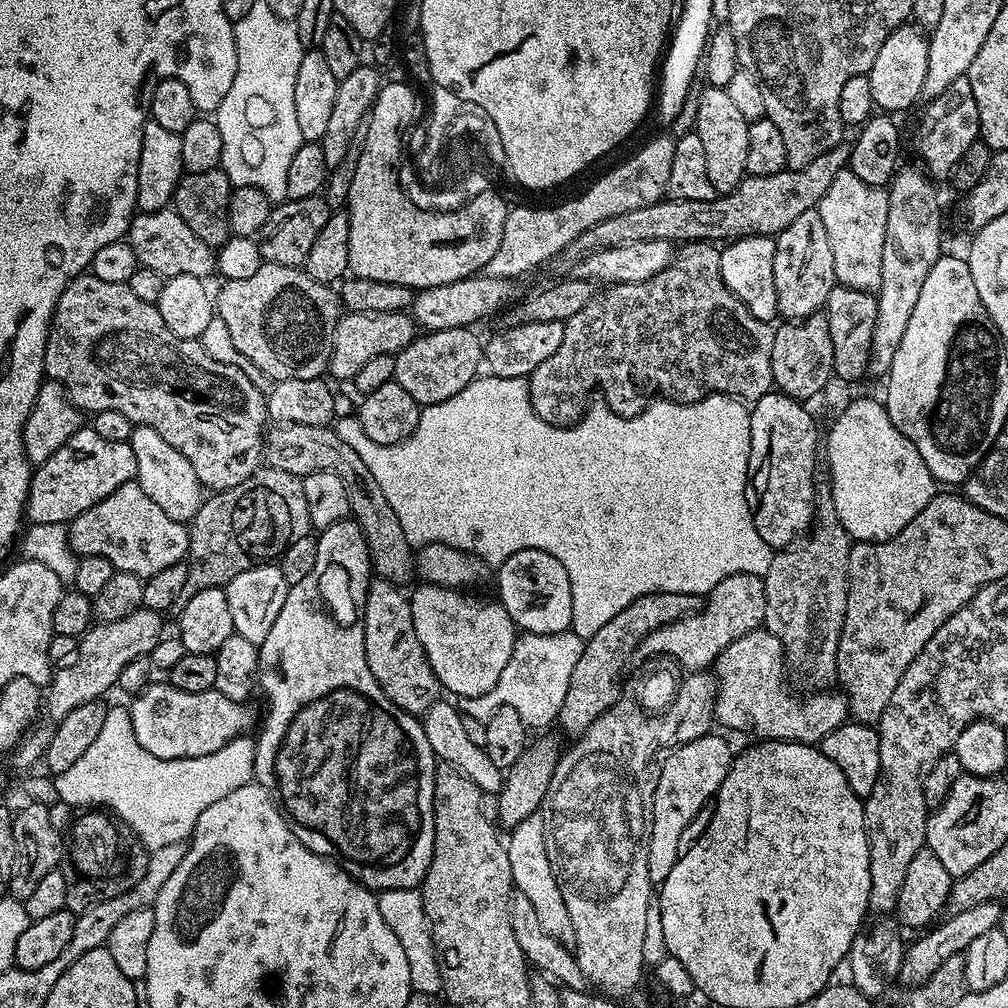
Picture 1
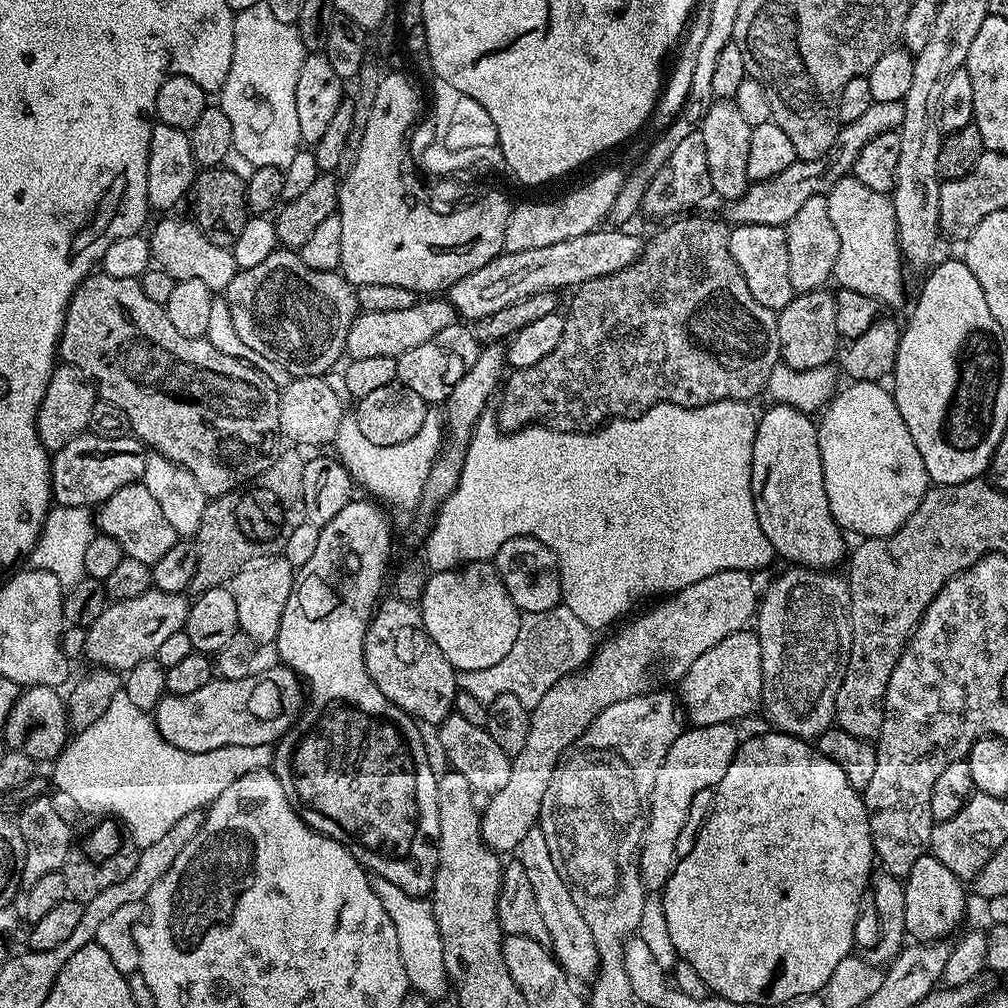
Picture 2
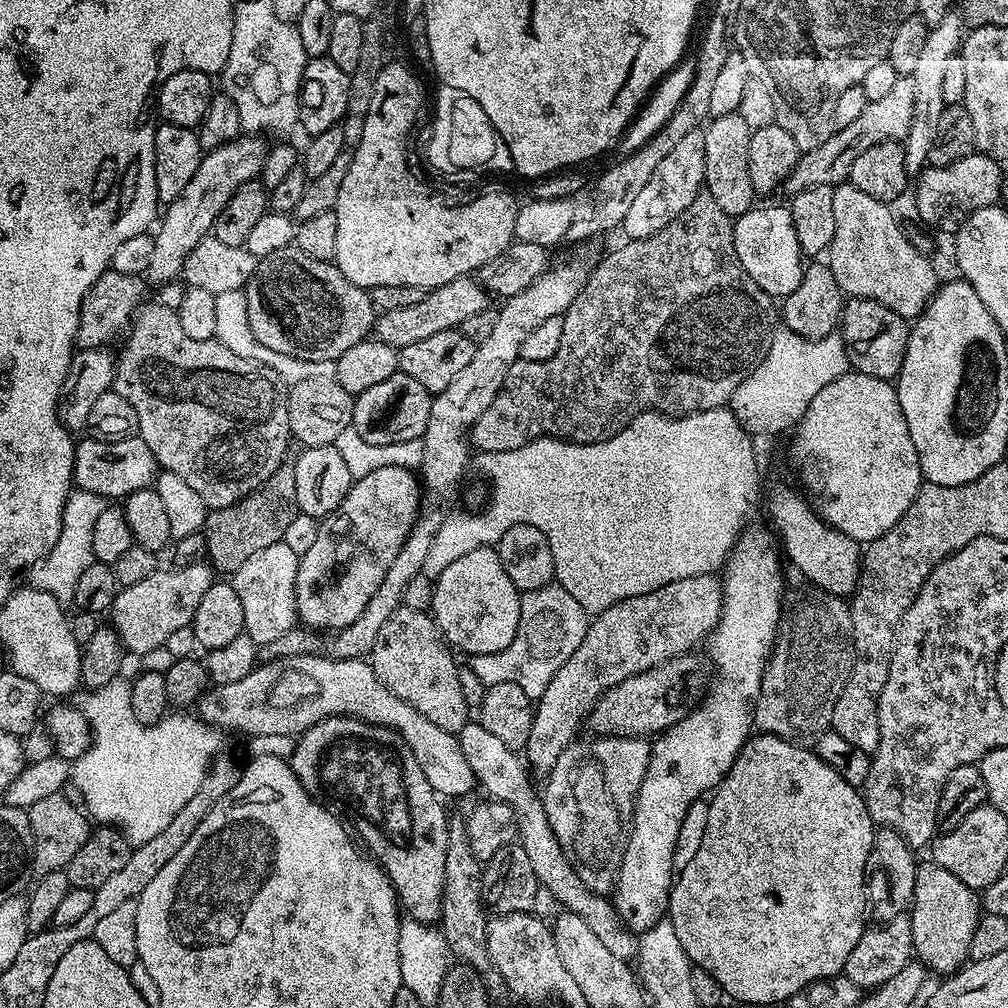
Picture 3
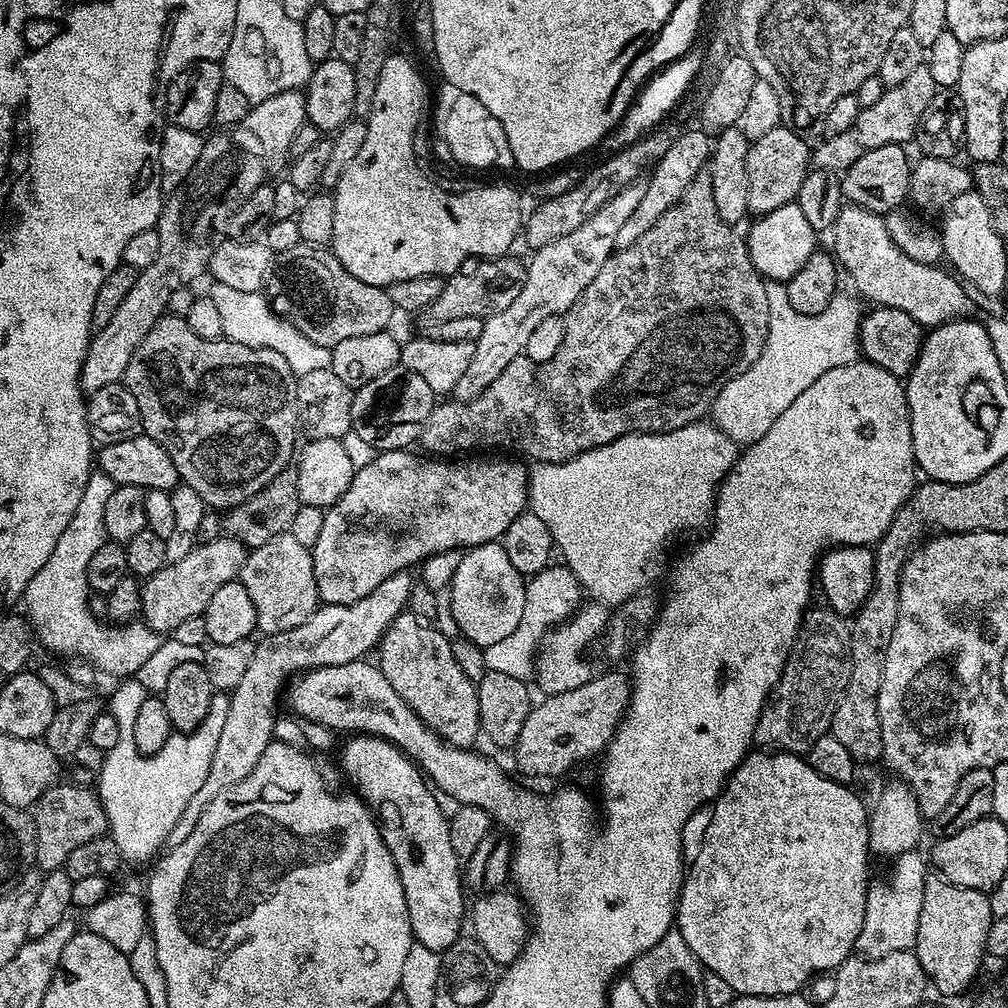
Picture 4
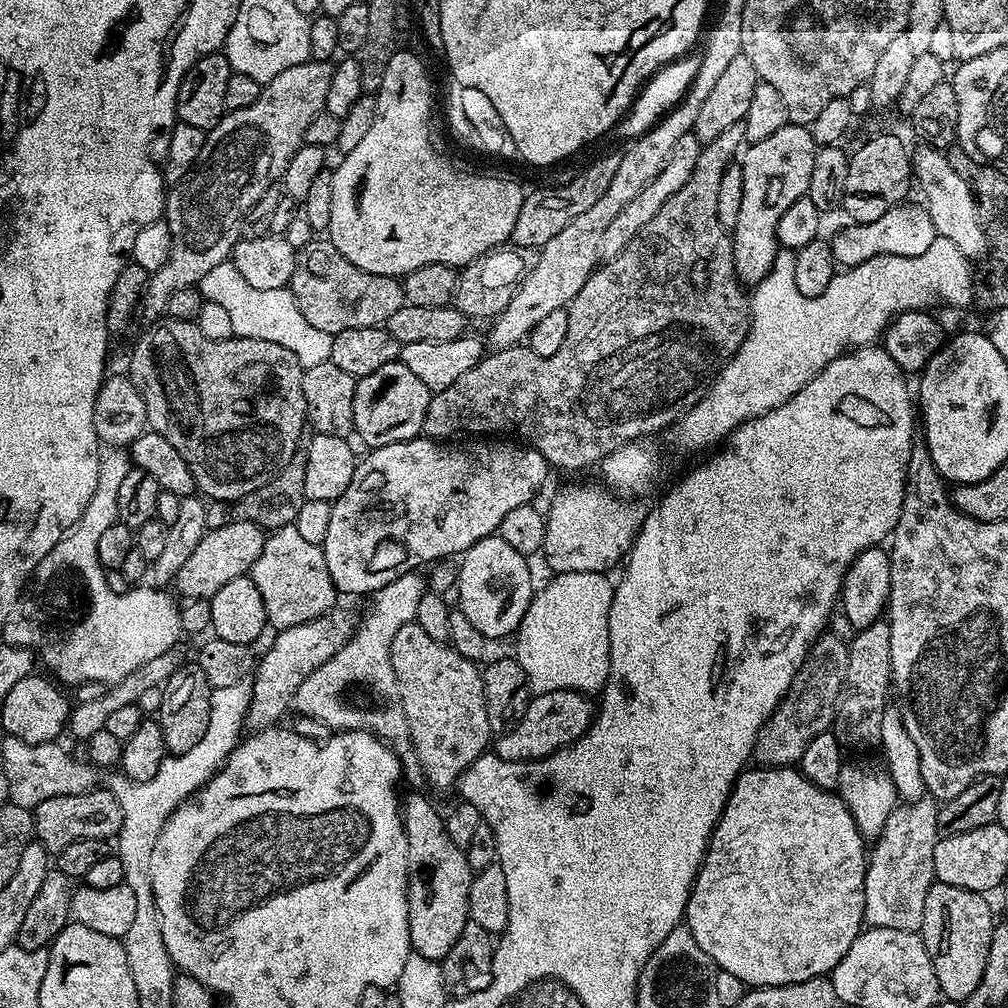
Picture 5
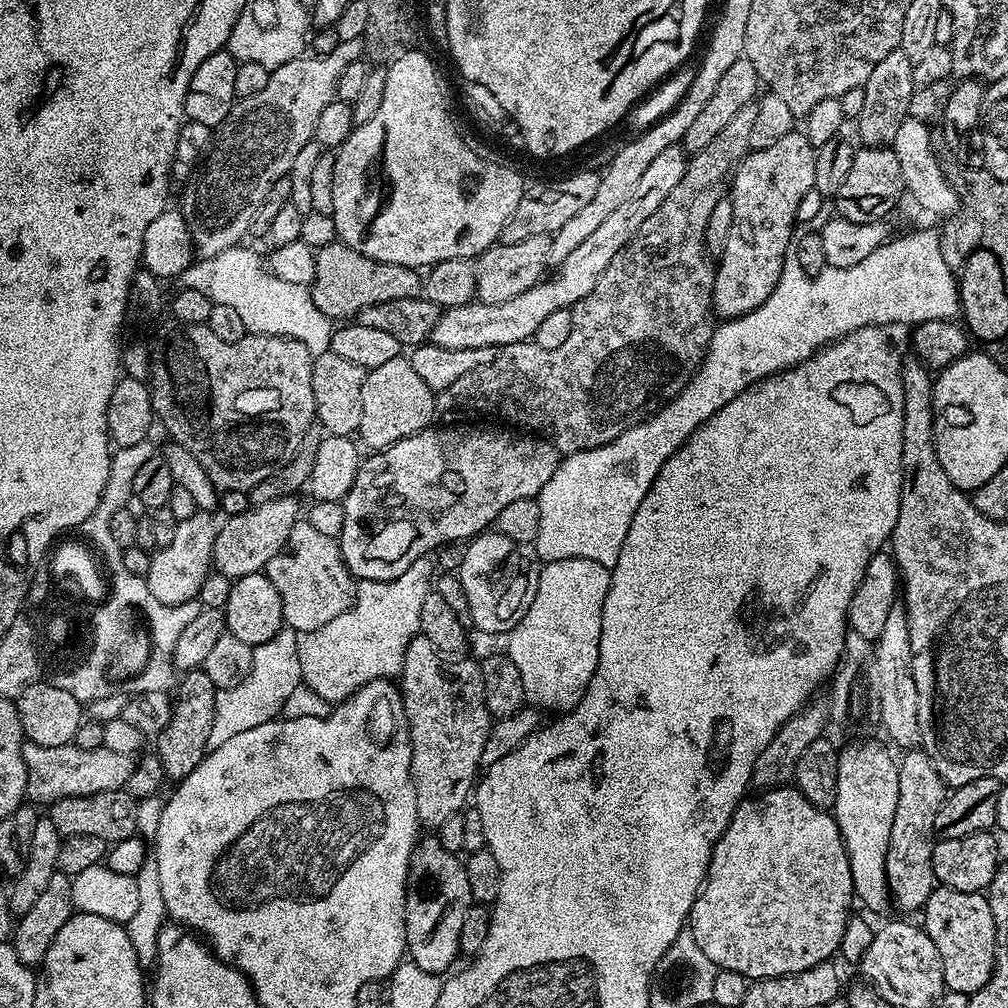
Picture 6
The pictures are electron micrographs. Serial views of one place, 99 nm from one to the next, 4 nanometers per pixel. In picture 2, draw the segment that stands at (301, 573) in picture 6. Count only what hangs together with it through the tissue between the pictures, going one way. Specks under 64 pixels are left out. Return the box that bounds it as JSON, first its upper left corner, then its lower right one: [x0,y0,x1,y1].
[230,554,294,646]

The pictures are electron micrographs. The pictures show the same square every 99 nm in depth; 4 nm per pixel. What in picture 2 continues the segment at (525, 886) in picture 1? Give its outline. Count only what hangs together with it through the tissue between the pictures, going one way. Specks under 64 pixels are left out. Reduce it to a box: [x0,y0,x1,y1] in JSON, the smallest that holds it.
[518,827,600,981]

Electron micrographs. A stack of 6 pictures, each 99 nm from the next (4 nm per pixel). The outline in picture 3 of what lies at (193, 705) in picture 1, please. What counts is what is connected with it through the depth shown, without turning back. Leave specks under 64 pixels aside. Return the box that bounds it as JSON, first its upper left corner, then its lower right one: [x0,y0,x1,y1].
[198,654,474,797]

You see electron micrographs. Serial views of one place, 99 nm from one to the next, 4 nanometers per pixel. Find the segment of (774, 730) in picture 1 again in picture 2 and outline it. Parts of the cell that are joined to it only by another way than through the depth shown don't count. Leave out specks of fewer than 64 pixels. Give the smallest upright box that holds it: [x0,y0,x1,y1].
[678,631,762,728]

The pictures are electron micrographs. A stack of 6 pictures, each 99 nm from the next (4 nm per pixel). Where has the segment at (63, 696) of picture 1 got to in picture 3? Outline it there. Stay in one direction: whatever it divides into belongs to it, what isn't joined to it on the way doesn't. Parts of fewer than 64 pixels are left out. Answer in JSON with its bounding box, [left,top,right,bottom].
[110,563,214,654]

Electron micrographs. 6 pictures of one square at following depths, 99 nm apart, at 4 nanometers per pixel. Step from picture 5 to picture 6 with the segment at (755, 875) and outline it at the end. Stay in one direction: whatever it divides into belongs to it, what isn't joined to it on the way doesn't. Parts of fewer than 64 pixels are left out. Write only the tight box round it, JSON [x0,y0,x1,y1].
[687,786,854,982]

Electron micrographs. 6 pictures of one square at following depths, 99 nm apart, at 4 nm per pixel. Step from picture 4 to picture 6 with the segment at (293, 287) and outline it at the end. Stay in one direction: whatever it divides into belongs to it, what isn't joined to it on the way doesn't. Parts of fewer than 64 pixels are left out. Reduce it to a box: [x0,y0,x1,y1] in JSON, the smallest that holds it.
[310,243,424,321]

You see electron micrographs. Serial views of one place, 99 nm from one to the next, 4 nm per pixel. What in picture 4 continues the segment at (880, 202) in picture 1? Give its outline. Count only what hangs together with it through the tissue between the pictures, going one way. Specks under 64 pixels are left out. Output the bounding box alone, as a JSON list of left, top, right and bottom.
[830,204,977,330]

